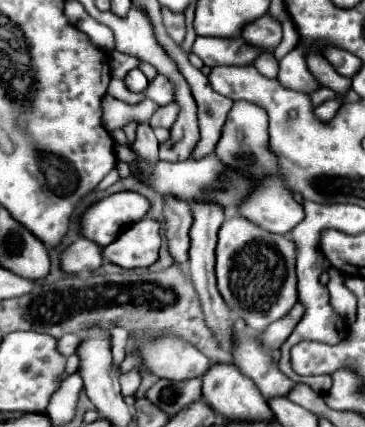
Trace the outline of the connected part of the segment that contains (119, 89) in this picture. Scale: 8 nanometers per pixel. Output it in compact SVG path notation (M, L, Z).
M111 78L108 94L112 94L114 98L122 100L122 102L126 102L126 104L140 104L140 102L146 98L144 94L134 94L134 92L130 92L124 84L124 81L121 79Z

